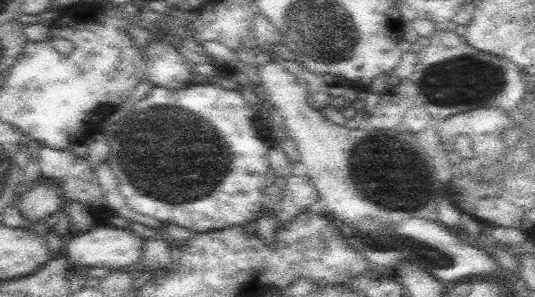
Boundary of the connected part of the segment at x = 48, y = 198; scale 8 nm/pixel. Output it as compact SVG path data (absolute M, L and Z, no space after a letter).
M43 179L42 184L22 189L19 211L28 219L29 227L33 227L37 221L45 220L65 206L63 195L64 191L58 186L56 180Z

